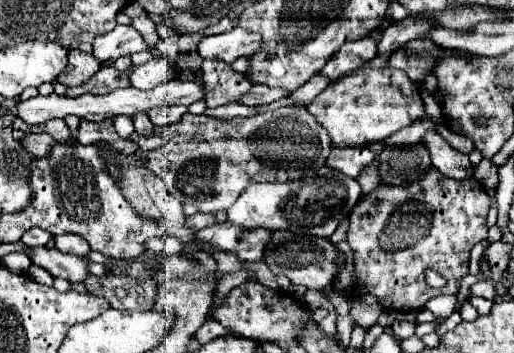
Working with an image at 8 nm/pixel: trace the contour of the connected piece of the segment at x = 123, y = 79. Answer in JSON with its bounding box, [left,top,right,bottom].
[67,66,131,96]

